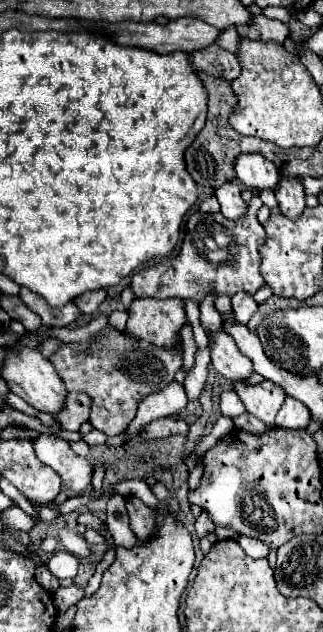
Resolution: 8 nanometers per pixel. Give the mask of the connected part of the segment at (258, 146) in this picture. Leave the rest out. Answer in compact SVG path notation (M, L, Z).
M199 72L199 78L203 80L203 84L207 86L207 92L209 92L209 114L207 114L207 122L205 122L203 130L199 132L199 136L195 138L195 142L187 148L187 152L185 152L185 162L187 162L187 170L189 170L191 178L193 178L199 186L219 188L221 184L235 180L233 164L235 164L237 156L247 154L247 152L255 152L255 150L271 150L271 146L269 146L269 142L265 142L265 140L241 136L241 134L239 134L237 130L233 130L233 126L229 124L229 116L231 116L233 108L237 106L237 94L233 92L229 80L209 76L207 72Z

